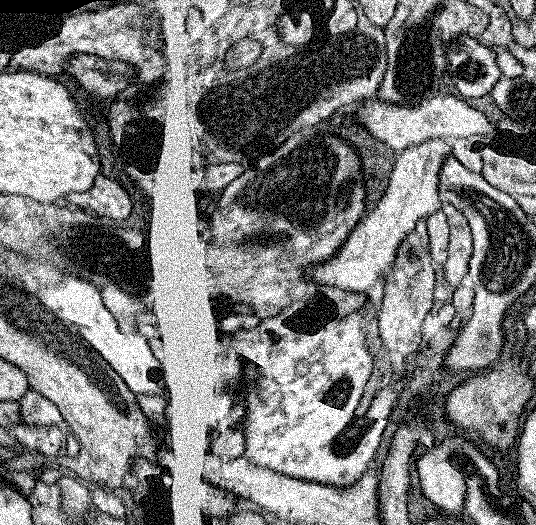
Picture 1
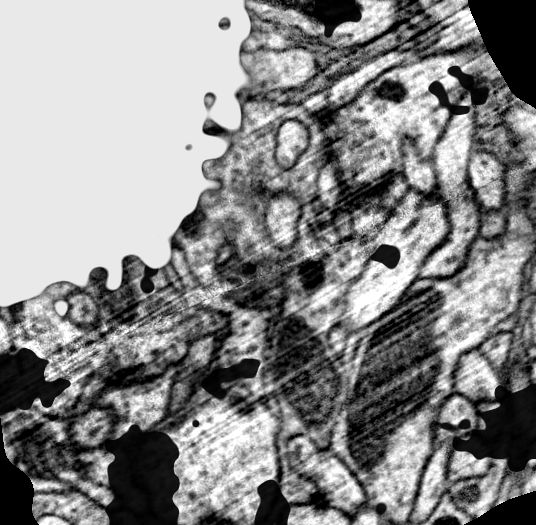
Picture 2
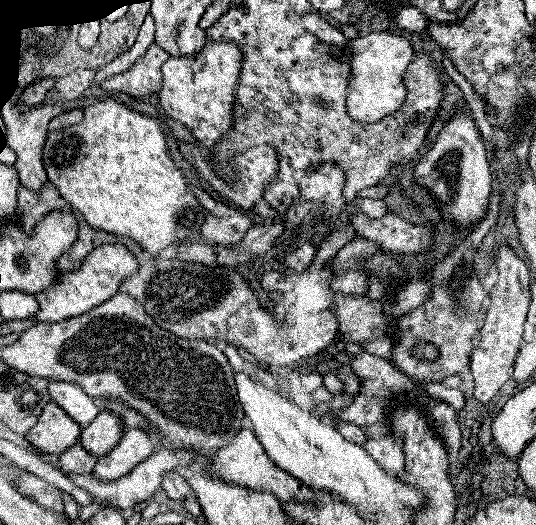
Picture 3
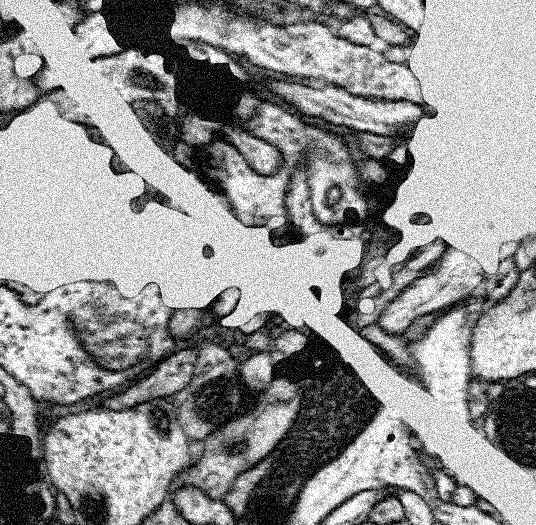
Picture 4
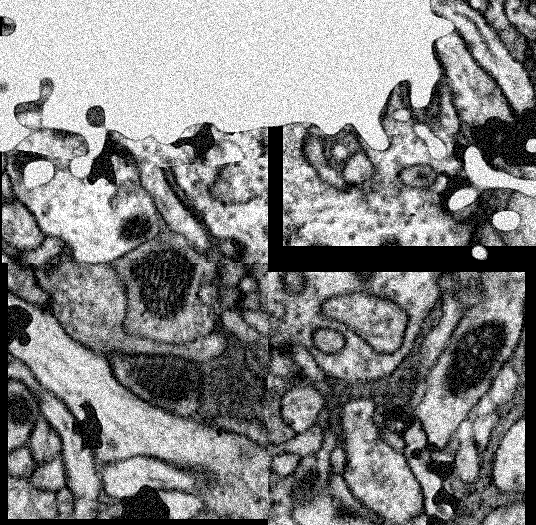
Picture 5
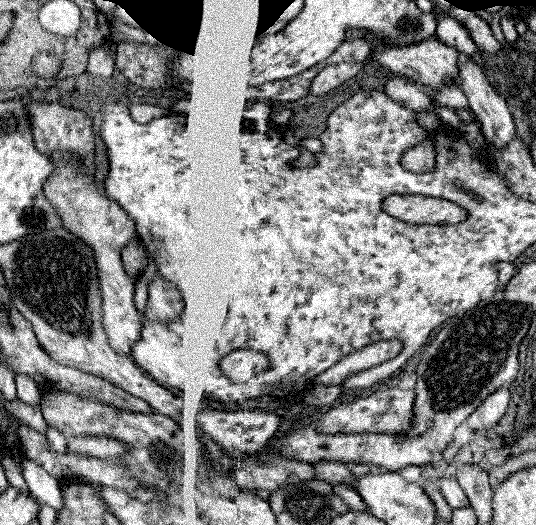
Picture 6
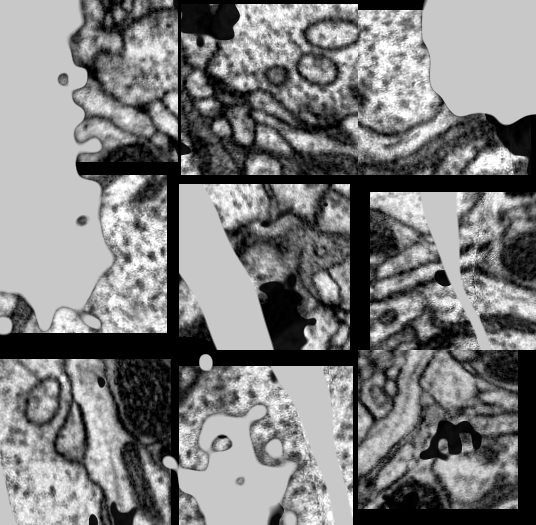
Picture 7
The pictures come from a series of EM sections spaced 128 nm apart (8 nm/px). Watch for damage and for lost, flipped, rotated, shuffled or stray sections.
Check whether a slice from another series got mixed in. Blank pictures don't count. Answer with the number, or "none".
none

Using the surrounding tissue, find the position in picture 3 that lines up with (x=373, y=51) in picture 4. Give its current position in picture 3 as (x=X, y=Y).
(x=524, y=344)

